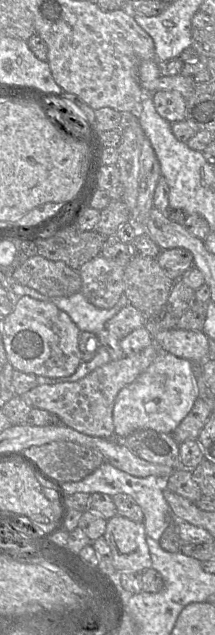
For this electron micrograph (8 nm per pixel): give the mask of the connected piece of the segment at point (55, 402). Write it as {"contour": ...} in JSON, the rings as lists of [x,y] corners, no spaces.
{"contour":[[[153,344],[134,355],[111,360],[78,381],[40,384],[21,397],[32,408],[43,409],[56,415],[65,426],[80,433],[106,439],[115,438],[113,408],[119,391],[143,373],[160,353],[159,347]]]}

